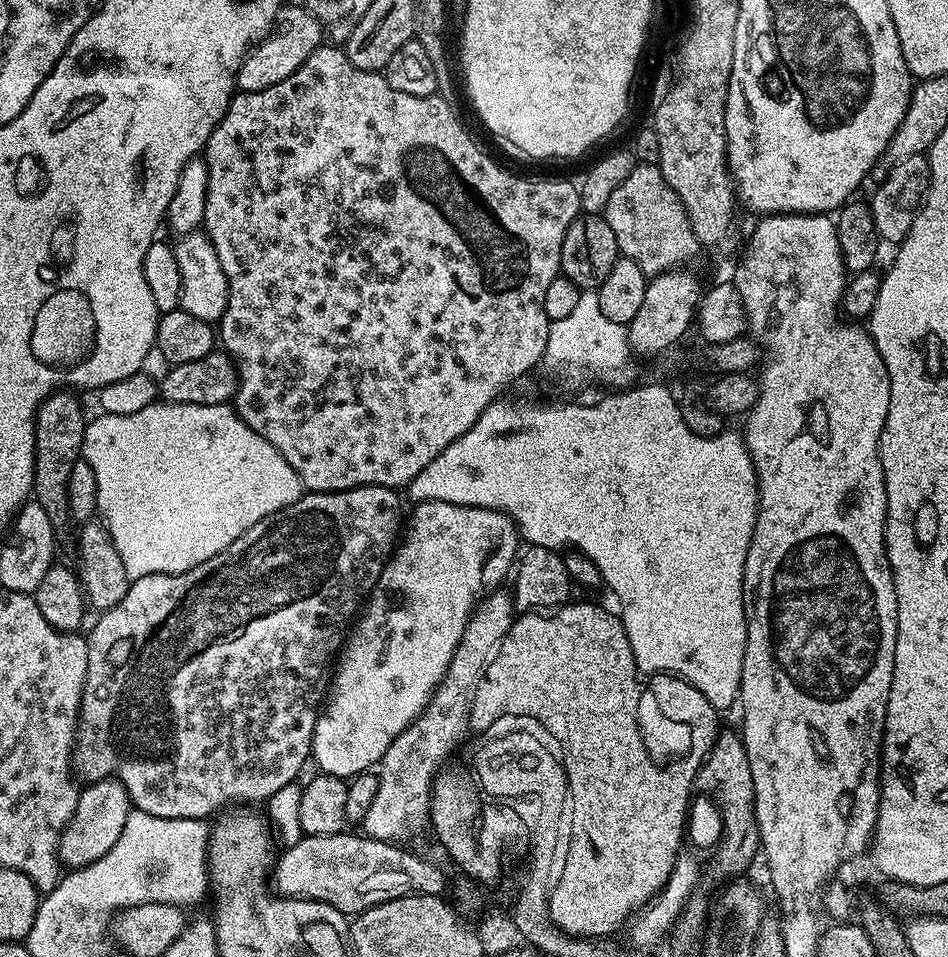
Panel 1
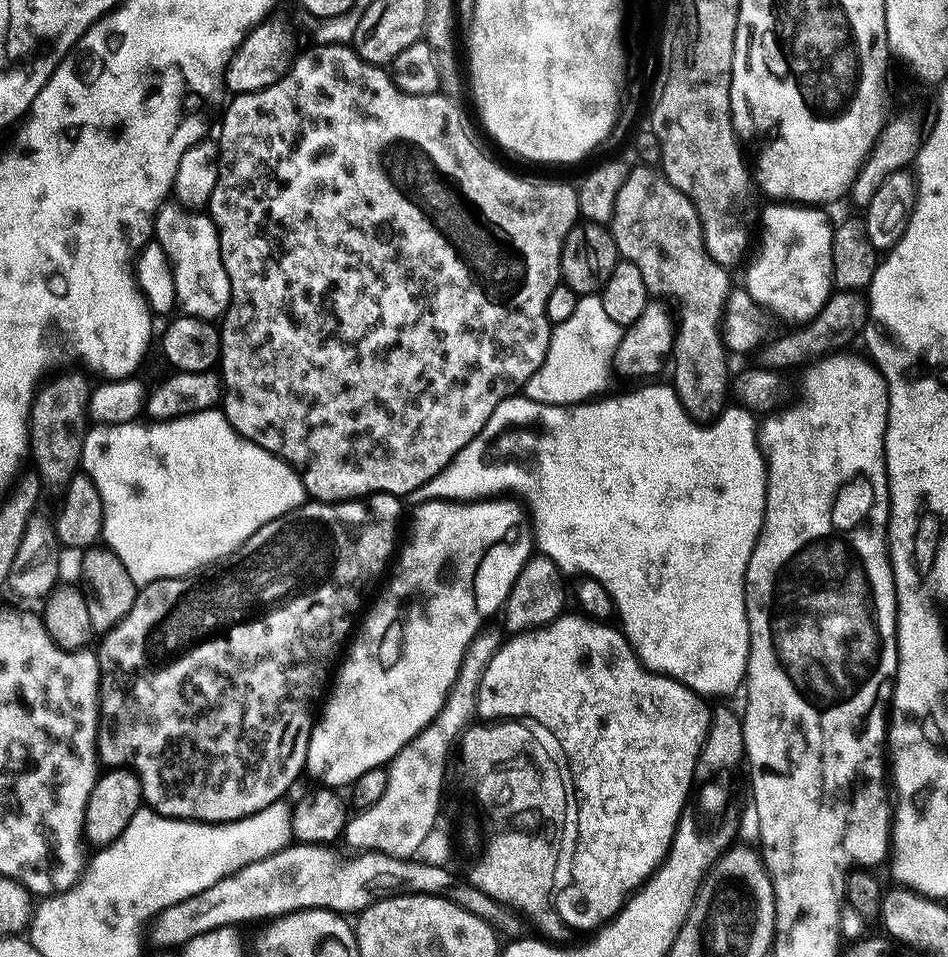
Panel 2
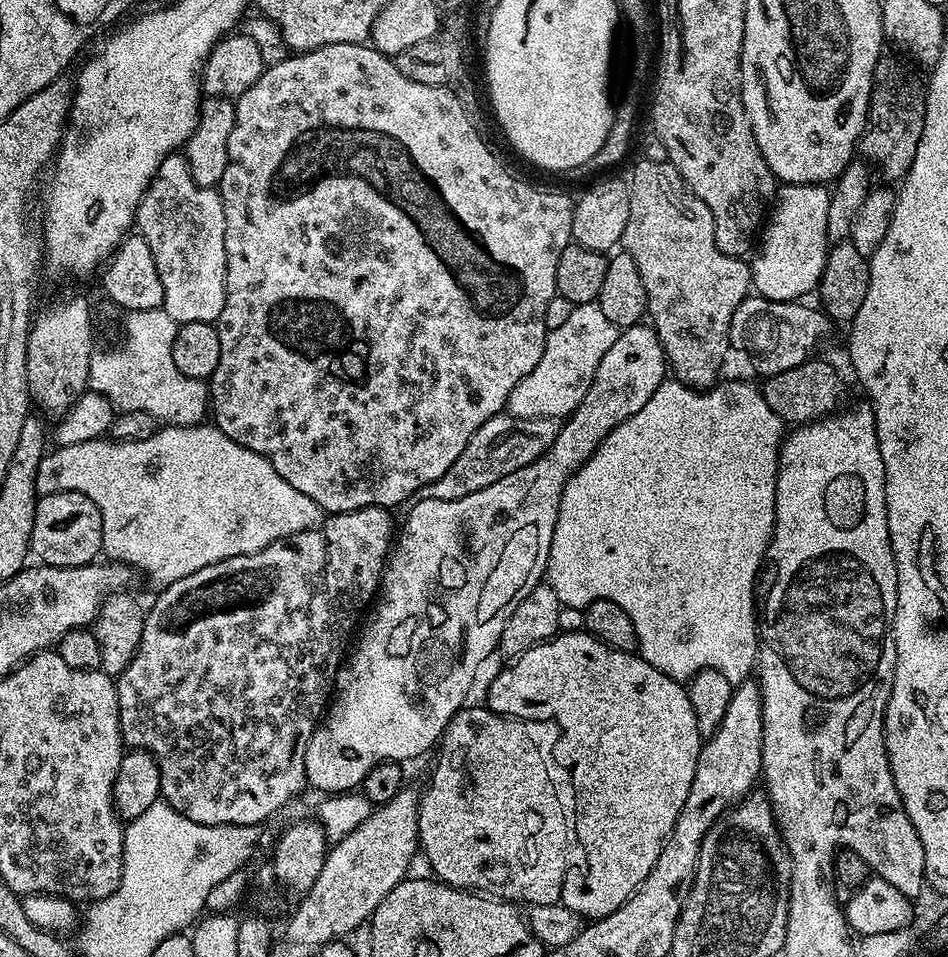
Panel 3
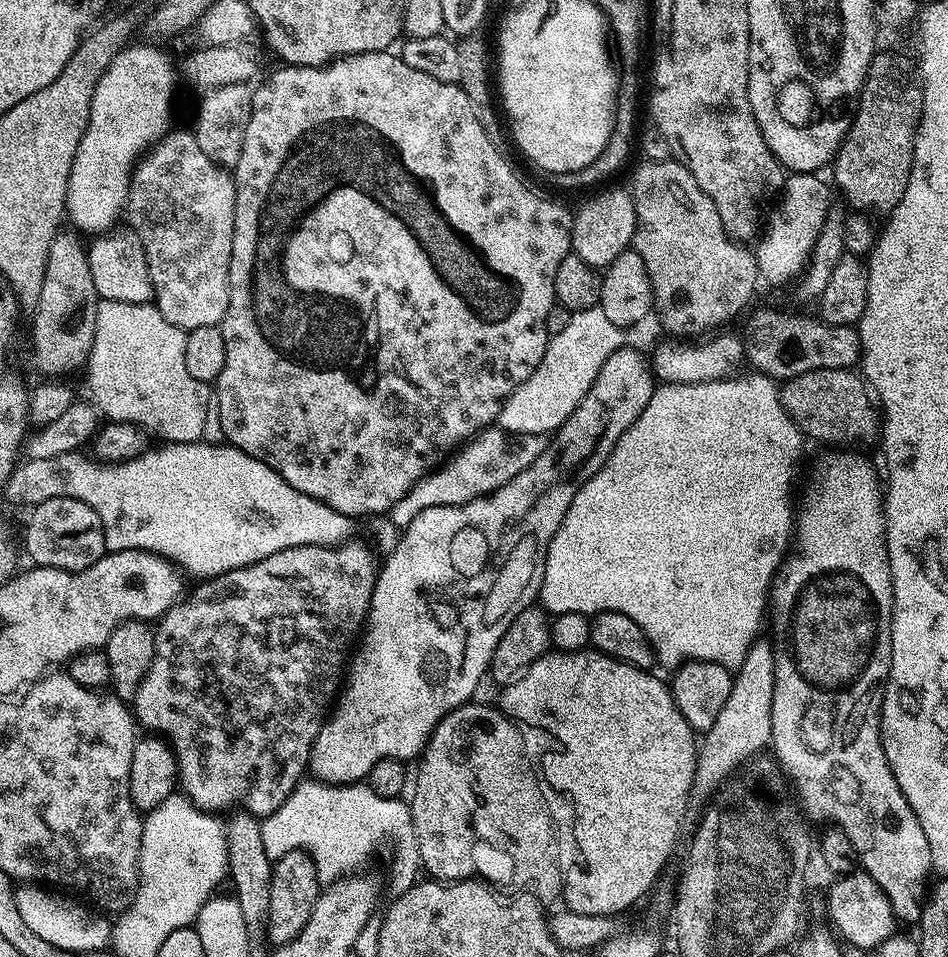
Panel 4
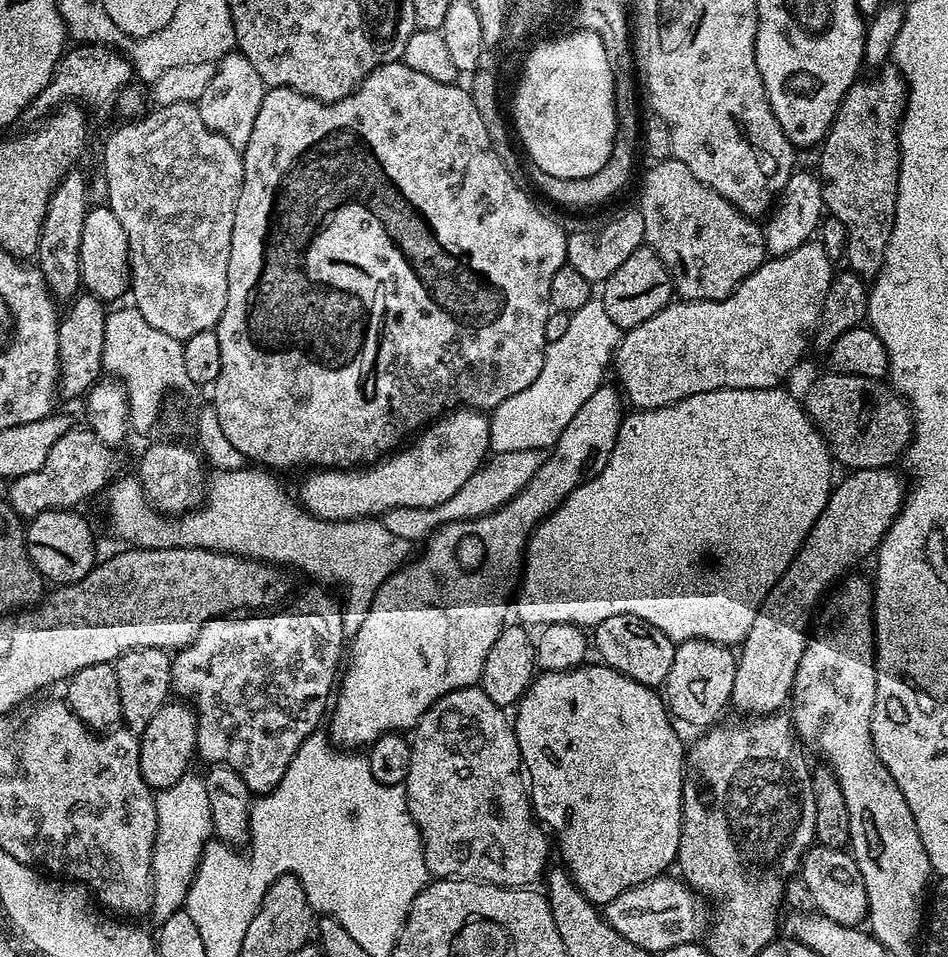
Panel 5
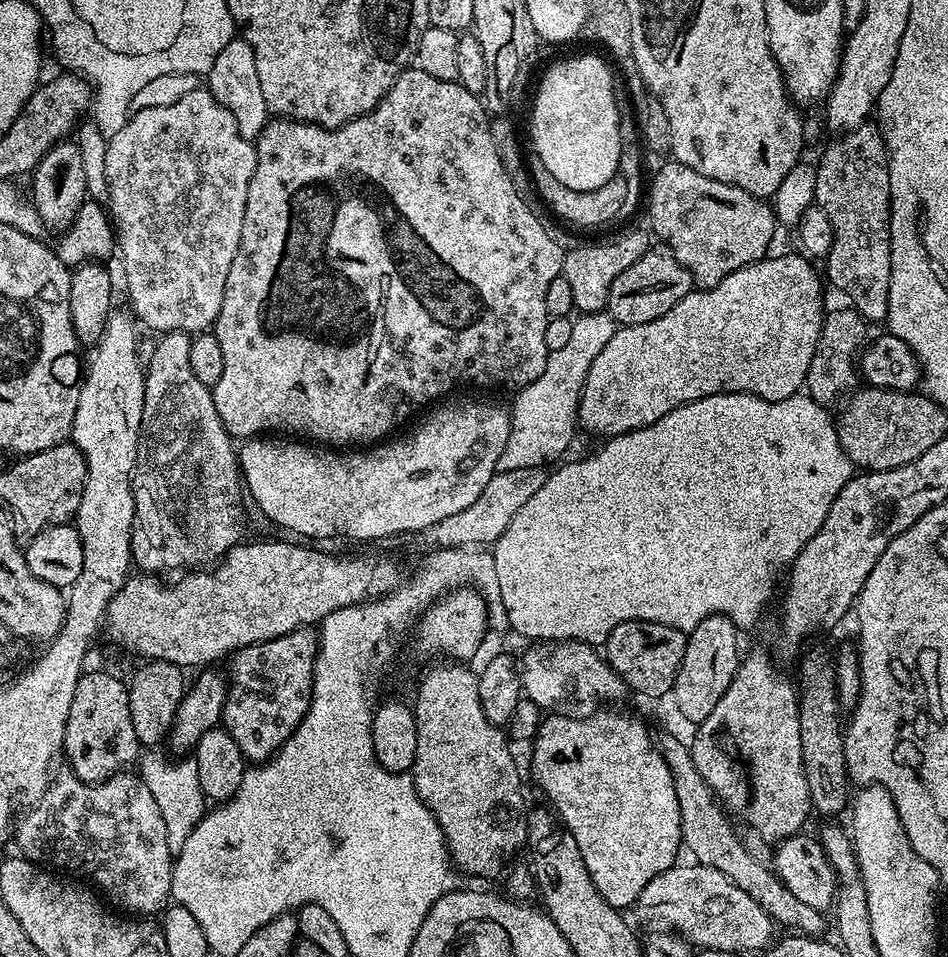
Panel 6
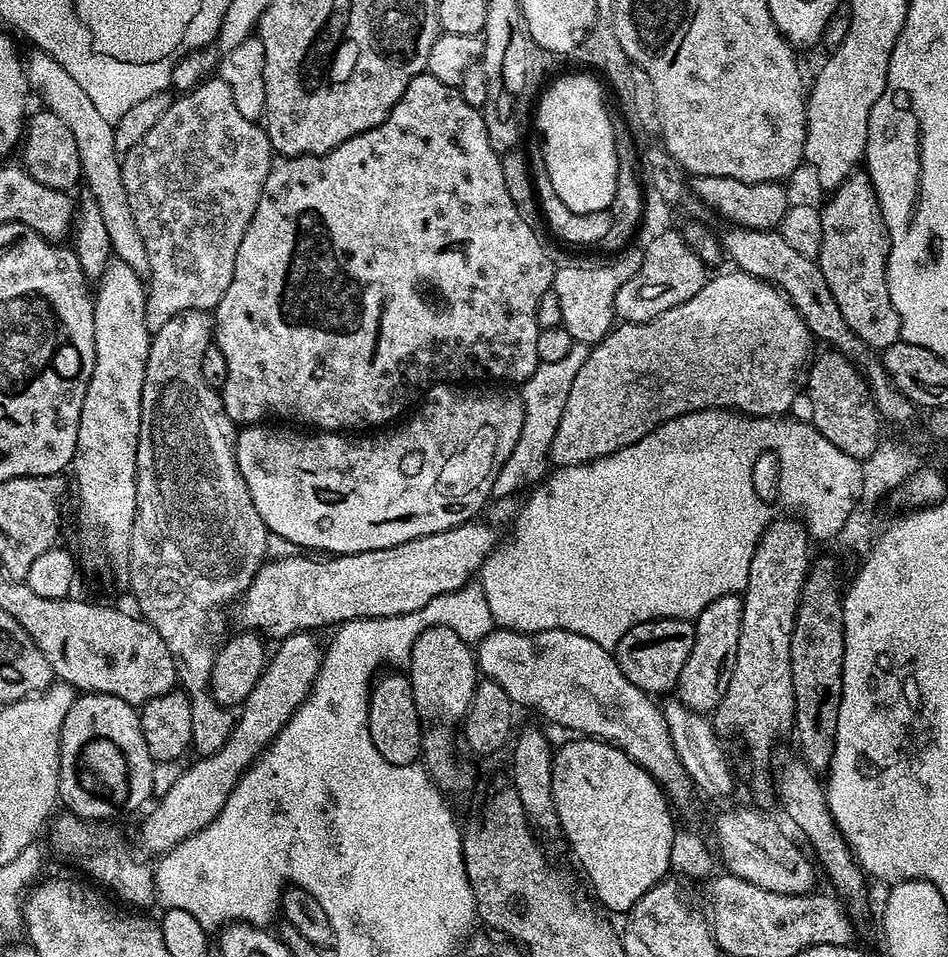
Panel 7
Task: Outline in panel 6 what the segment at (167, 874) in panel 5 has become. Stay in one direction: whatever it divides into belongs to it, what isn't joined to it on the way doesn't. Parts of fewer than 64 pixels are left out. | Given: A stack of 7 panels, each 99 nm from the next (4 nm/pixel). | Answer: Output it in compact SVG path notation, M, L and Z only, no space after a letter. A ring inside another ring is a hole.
M150 750L143 753L138 762L138 775L154 800L158 802L158 810L162 814L162 822L166 822L166 838L168 845L179 850L182 842L190 838L194 826L198 826L206 811L206 801L202 794L202 786L198 782L198 766L195 759L176 758L176 761Z

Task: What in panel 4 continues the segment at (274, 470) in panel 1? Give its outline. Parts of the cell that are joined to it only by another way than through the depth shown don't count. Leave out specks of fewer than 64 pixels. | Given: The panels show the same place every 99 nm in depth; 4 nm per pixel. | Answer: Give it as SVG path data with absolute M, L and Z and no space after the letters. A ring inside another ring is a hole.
M165 443L163 446L160 446L164 448L152 446L138 458L127 460L121 464L98 463L87 455L85 455L86 457L80 456L84 454L81 454L79 451L63 452L54 458L25 459L23 462L17 463L16 469L10 474L8 481L6 481L2 489L2 495L12 504L28 504L27 506L41 504L55 496L69 496L75 500L86 502L98 514L98 518L102 522L104 546L107 551L121 552L122 550L134 550L137 548L138 550L153 552L159 556L164 556L167 560L171 560L173 564L179 566L185 573L193 572L196 576L204 576L200 578L221 576L235 568L250 566L262 558L270 558L270 554L278 554L278 550L290 550L296 546L304 547L307 544L330 548L344 544L351 537L348 535L352 532L353 521L349 517L343 516L341 512L334 510L330 506L326 506L321 500L315 500L298 490L294 490L294 486L290 486L277 472L270 470L270 466L266 466L266 462L258 462L258 458L250 458L242 450L225 446L223 443L220 443L221 445L206 443Z

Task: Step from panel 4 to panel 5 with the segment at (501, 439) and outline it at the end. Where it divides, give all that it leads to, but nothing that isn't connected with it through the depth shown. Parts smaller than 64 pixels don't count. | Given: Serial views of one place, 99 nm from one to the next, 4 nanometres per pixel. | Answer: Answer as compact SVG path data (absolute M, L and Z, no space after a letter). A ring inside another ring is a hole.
M510 450L489 457L478 471L466 480L462 489L453 498L434 508L392 508L383 513L382 519L386 530L395 537L406 538L410 542L425 539L444 524L452 521L471 520L491 513L494 509L502 508L504 504L516 497L530 482L543 464L542 450Z

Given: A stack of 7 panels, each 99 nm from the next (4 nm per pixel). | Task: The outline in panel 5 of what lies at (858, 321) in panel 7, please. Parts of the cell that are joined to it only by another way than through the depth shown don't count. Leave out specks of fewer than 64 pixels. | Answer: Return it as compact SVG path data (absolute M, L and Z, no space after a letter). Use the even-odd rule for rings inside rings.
M889 62L865 75L842 98L838 114L828 128L828 135L819 145L820 168L818 175L824 195L827 215L838 218L846 226L847 267L857 276L875 278L884 265L886 246L894 226L898 202L898 174L900 173L900 123L908 105L908 82L895 63Z

